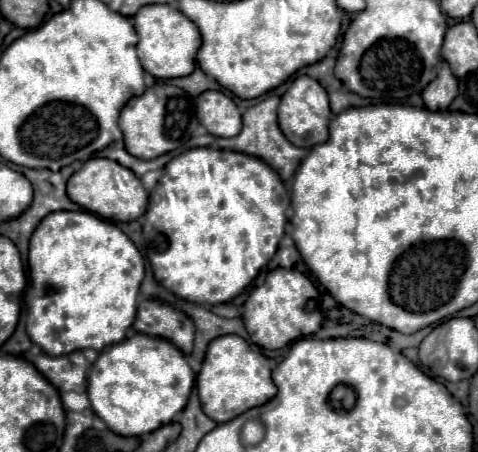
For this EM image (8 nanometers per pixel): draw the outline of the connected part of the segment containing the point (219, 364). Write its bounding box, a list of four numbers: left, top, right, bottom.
[197,334,277,424]

